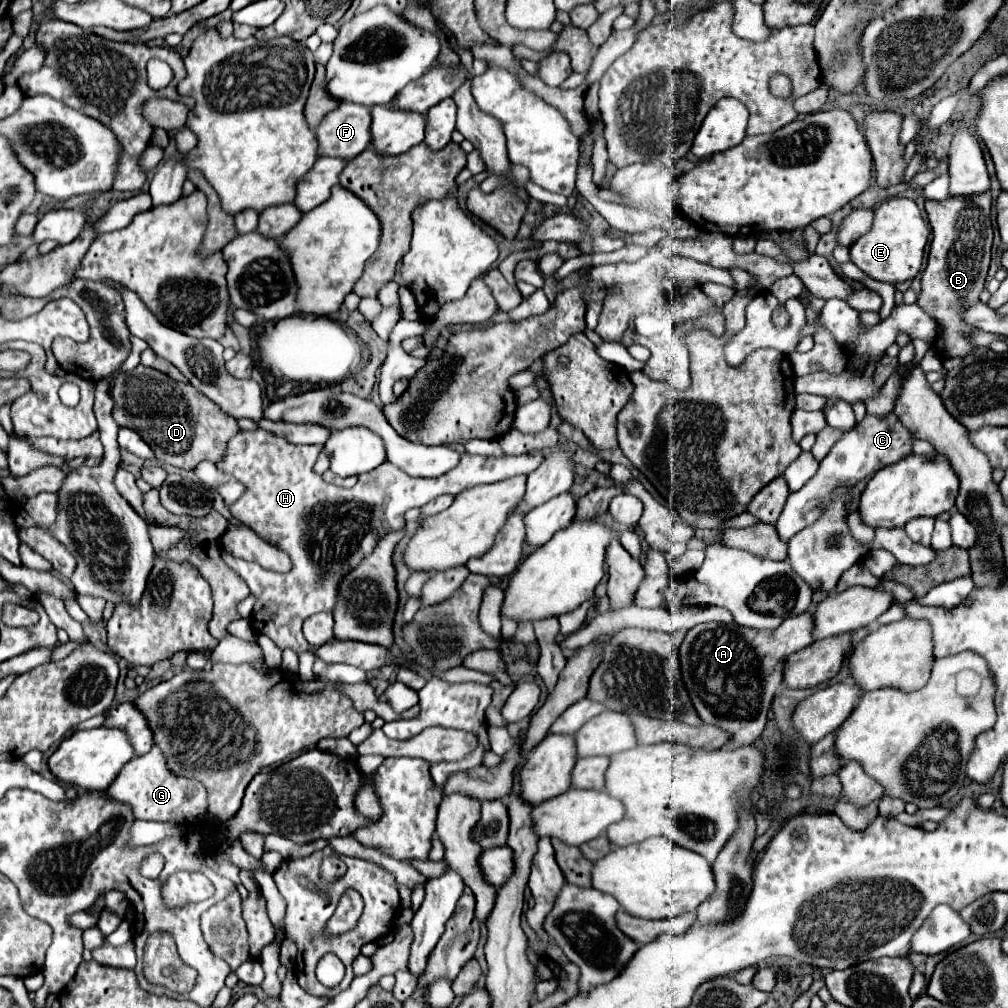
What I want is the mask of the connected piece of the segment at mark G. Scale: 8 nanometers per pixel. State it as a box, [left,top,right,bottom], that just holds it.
[101,746,207,822]

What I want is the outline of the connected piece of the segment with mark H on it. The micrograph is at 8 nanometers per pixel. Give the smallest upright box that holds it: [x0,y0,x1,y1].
[217,428,543,656]

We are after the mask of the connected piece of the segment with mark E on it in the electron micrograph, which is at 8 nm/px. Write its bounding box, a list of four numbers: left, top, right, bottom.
[851,198,929,280]

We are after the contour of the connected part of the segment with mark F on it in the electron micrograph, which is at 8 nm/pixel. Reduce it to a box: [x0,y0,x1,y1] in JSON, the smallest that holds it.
[317,102,371,160]

